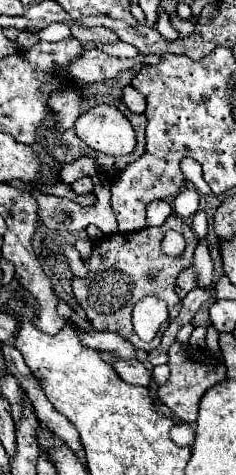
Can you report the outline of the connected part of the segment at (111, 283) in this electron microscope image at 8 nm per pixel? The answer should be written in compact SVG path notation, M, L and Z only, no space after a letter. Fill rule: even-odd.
M173 213L167 217L167 221L161 227L145 227L141 231L115 233L115 235L109 235L109 237L105 235L103 239L99 239L95 243L93 255L83 259L83 265L89 271L87 277L73 277L73 295L75 295L77 303L81 305L81 309L85 311L85 317L93 323L93 327L97 331L117 333L117 335L129 339L135 347L149 353L159 345L159 337L155 337L151 343L145 343L133 333L133 325L131 325L133 305L141 297L155 295L155 297L161 297L167 303L169 321L175 319L179 315L179 309L181 309L181 301L177 299L177 293L175 293L175 281L177 281L177 275L181 271L191 267L193 251L195 251L197 243L199 243L199 239L195 237L193 229L181 217L177 217ZM169 229L175 229L181 235L185 235L185 241L187 241L185 263L179 263L177 259L161 253L159 245L161 245L163 235Z

